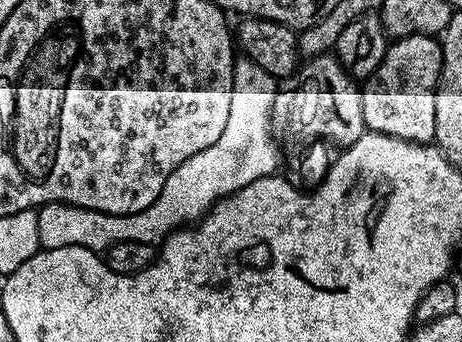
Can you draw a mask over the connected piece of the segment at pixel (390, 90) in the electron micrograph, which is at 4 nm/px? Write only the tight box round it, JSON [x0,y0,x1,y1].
[361,34,441,145]

